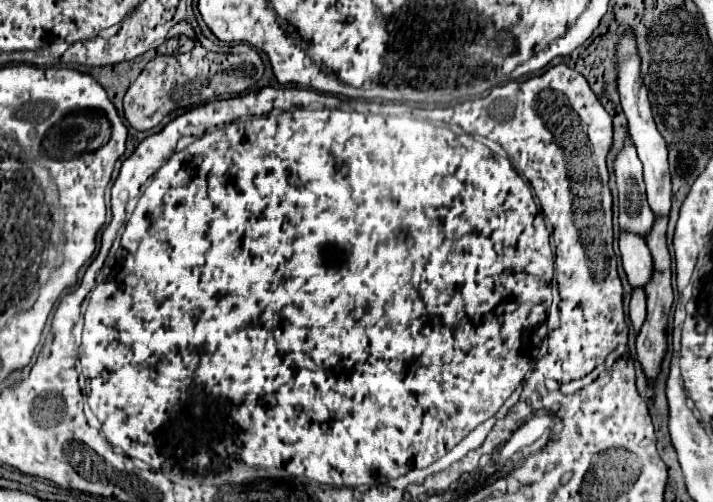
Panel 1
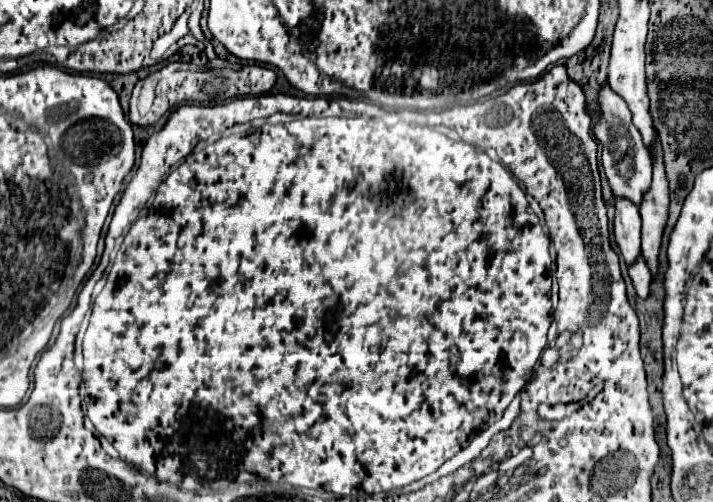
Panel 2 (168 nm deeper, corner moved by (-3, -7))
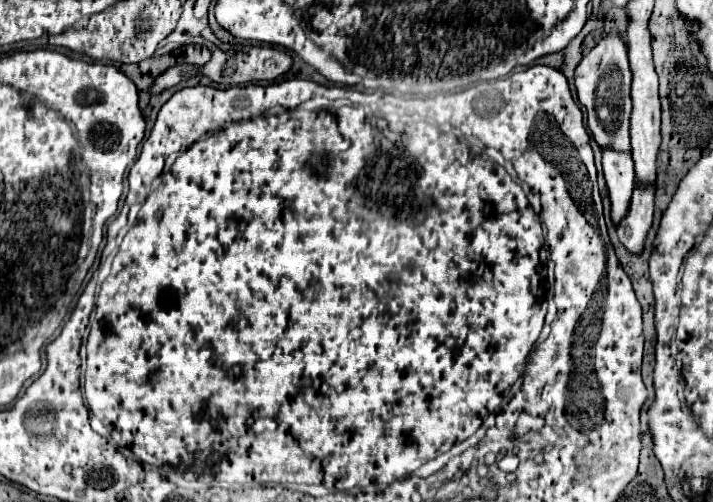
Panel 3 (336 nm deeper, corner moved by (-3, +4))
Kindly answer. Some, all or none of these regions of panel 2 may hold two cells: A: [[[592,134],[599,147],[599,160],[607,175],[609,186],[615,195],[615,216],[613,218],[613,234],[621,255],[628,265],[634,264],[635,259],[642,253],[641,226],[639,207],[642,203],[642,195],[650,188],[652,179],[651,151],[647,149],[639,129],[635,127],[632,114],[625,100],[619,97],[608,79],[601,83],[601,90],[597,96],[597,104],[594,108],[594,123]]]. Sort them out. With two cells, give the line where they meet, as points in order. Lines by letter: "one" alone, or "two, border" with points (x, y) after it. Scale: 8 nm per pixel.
A: two, border (615, 196), (627, 197), (637, 207)

